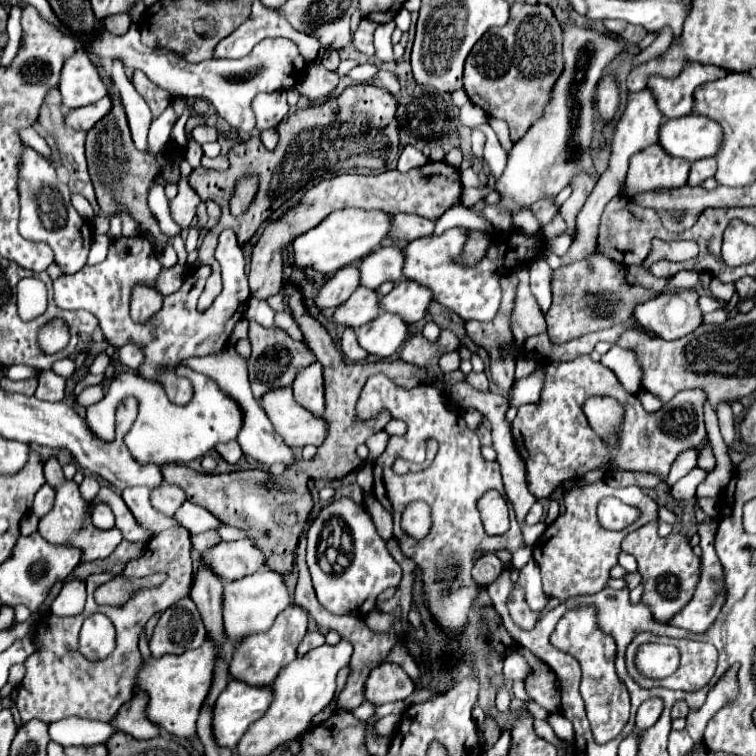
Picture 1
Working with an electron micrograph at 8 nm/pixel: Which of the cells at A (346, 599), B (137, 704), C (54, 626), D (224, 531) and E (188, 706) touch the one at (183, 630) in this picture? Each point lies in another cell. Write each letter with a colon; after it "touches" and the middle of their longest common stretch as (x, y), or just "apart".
A: apart
B: apart
C: touches (174, 602)
D: apart
E: touches (179, 653)

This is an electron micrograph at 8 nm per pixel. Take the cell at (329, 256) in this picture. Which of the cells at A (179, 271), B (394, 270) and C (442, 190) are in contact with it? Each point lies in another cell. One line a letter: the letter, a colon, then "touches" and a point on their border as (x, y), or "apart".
A: apart
B: touches (368, 255)
C: touches (341, 209)

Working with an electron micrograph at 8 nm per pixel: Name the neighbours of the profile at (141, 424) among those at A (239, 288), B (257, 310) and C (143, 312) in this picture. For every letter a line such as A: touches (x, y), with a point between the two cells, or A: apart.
A: touches (146, 378)
B: apart
C: apart

